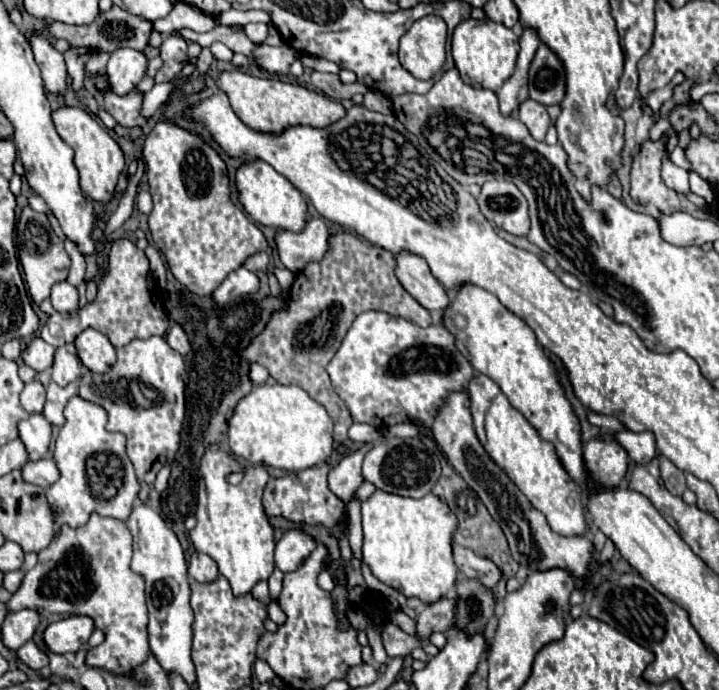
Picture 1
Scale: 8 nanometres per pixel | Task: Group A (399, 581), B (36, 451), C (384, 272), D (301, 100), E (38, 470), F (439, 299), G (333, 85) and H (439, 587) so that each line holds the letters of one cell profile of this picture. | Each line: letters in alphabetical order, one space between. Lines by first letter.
A H
B
C
D
E
F
G

